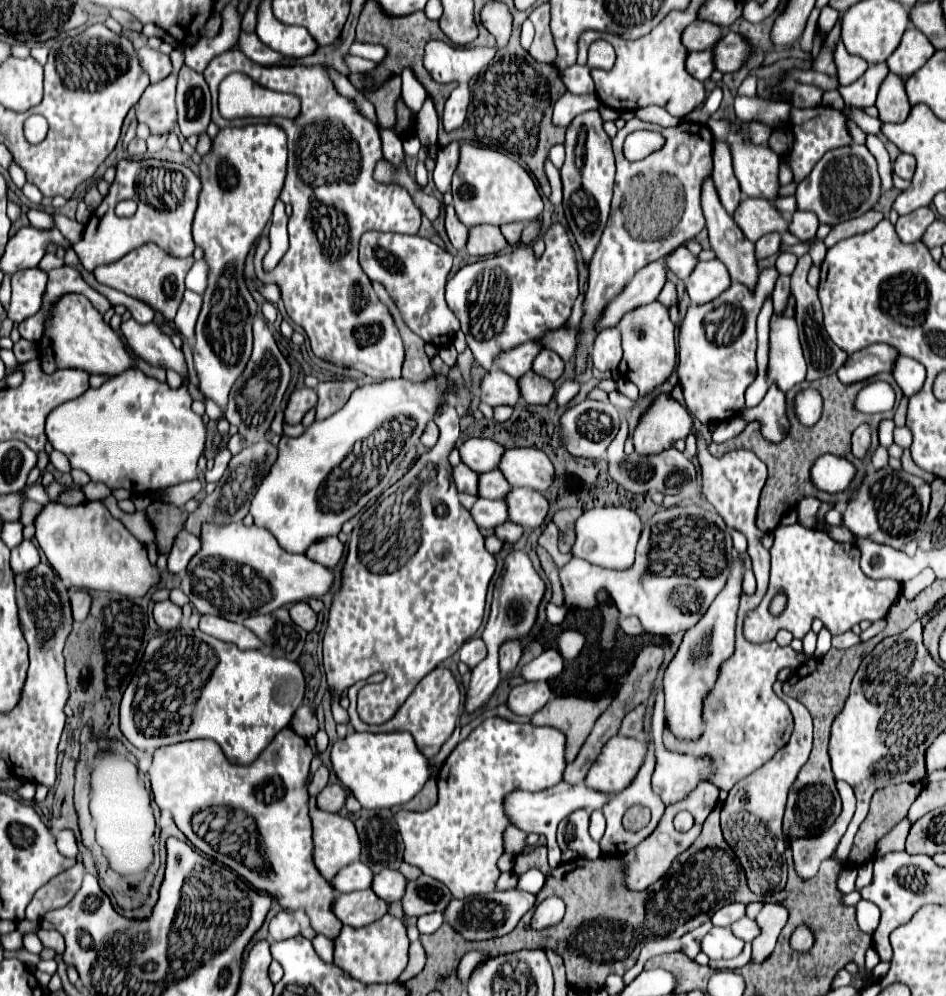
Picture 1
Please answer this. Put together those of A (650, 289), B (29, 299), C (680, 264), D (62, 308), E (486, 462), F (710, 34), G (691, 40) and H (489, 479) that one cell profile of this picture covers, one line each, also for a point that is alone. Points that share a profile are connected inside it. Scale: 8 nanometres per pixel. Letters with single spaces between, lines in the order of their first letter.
A
B
C
D
E
F G
H

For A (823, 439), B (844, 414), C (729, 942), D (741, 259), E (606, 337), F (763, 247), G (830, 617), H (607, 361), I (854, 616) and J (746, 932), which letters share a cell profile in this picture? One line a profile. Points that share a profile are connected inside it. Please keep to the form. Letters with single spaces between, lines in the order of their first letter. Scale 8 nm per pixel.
A B
C
D
E H
F
G I
J

